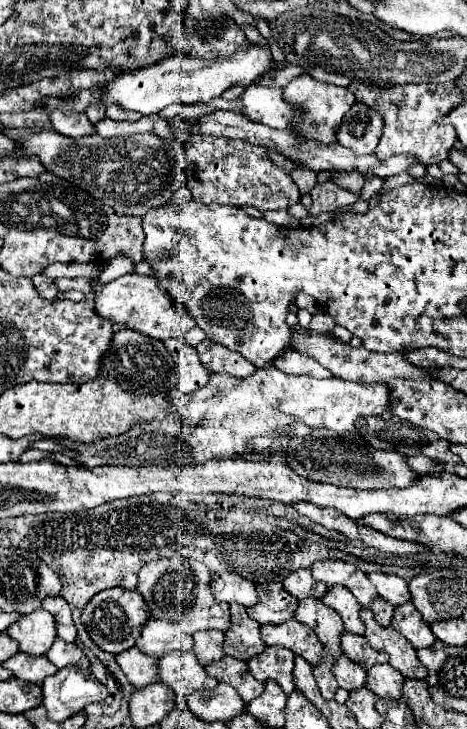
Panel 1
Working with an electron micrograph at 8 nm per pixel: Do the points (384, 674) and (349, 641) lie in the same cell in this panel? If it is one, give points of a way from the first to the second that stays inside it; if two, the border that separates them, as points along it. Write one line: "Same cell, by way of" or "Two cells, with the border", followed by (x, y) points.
Two cells, with the border (366, 671), (369, 671), (369, 669), (371, 669), (371, 667), (374, 667), (375, 665), (388, 662)

